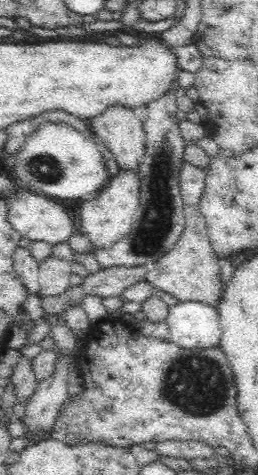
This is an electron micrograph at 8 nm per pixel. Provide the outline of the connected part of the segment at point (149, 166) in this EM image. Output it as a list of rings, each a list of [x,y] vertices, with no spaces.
[[[181,68],[175,70],[175,80],[171,88],[159,98],[149,102],[147,116],[142,121],[146,136],[144,157],[139,164],[139,204],[134,214],[134,223],[129,234],[118,240],[109,248],[95,248],[92,250],[101,268],[114,266],[136,267],[146,265],[148,270],[179,240],[185,228],[184,202],[180,193],[178,175],[183,166],[184,151],[188,146],[181,136],[177,119],[178,104],[175,91],[178,86],[177,76]]]

